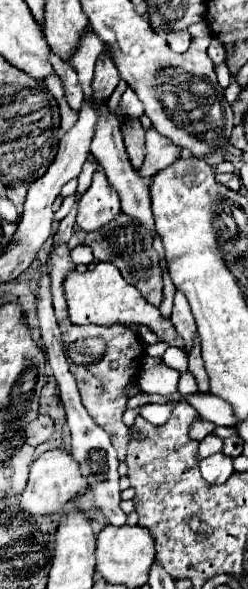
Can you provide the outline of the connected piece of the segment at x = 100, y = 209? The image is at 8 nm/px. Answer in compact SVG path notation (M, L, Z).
M99 169L97 175L93 175L93 183L89 191L79 201L79 215L77 215L77 227L83 231L97 231L97 227L107 225L115 215L121 213L119 195L109 185L105 171Z

